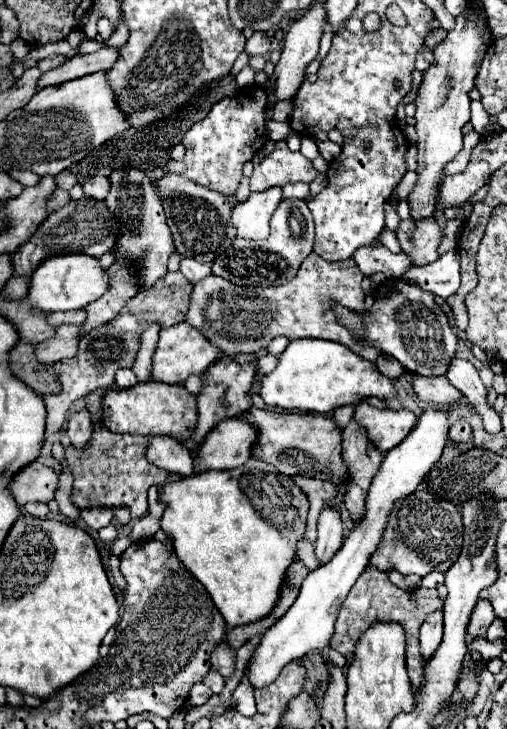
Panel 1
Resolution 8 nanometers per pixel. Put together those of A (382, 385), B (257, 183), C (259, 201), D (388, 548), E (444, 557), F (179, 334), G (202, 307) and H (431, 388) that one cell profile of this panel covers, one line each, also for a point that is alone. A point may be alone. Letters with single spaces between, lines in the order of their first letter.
A
B
C
D E
F
G
H

